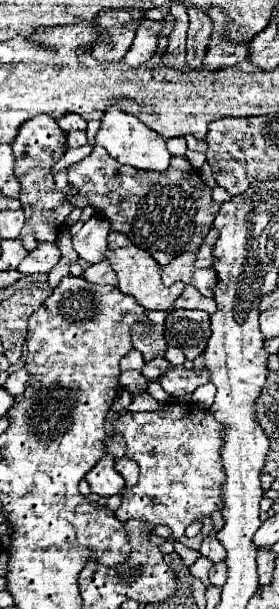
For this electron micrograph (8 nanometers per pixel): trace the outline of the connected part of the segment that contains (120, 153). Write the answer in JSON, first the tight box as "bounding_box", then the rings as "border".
{"bounding_box":[95,107,169,171],"border":[[[109,107],[101,119],[101,127],[97,131],[95,145],[105,147],[105,151],[121,165],[129,165],[143,171],[165,171],[169,167],[169,151],[165,147],[165,139],[143,125],[135,115],[121,111],[119,107]]]}

